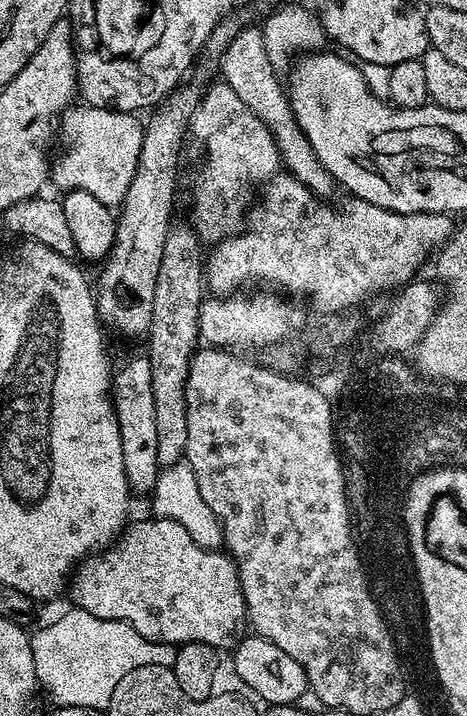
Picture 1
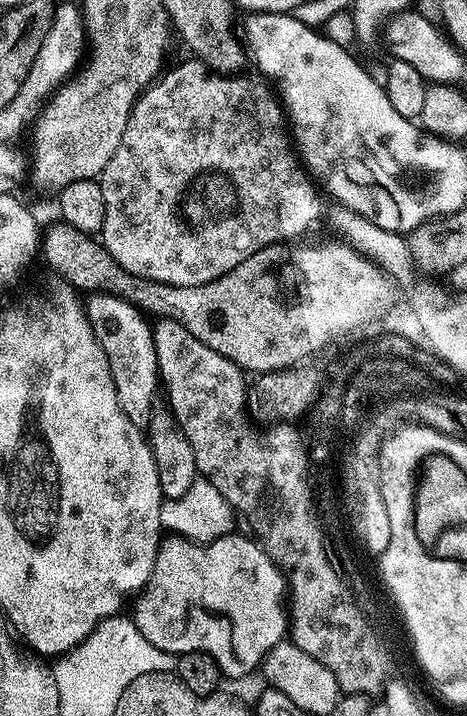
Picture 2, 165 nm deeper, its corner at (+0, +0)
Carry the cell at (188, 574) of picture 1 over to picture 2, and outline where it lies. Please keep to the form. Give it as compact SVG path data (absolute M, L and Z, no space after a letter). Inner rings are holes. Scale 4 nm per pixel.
M175 534L161 539L160 552L156 556L152 576L148 580L148 585L144 587L144 591L139 593L138 599L135 601L135 604L137 604L136 613L134 613L138 630L142 634L142 638L146 638L146 642L158 646L158 650L171 652L173 654L205 652L217 663L217 666L225 677L248 676L255 668L257 671L257 669L263 665L264 659L268 657L268 651L275 644L285 639L286 636L286 624L284 628L284 604L286 608L285 573L281 571L275 560L271 560L271 558L268 557L268 553L264 551L263 547L261 547L255 539L252 539L253 541L247 540L244 536L236 535L237 534L229 534L217 540L211 540L208 544L198 544L190 540L185 540L183 536Z

